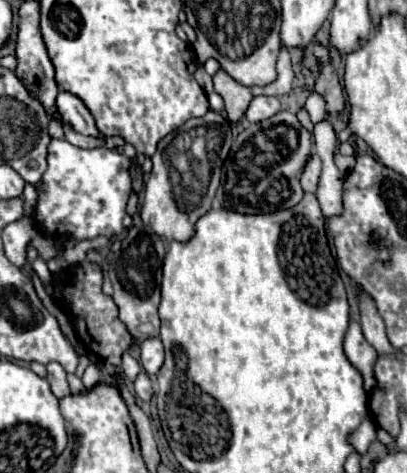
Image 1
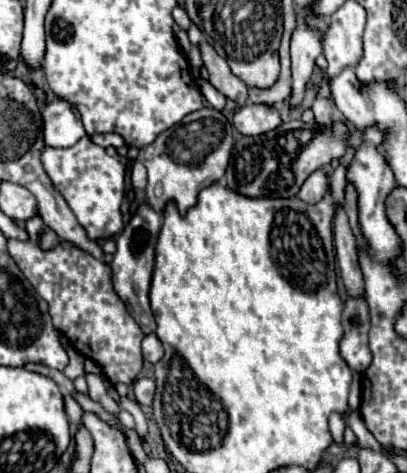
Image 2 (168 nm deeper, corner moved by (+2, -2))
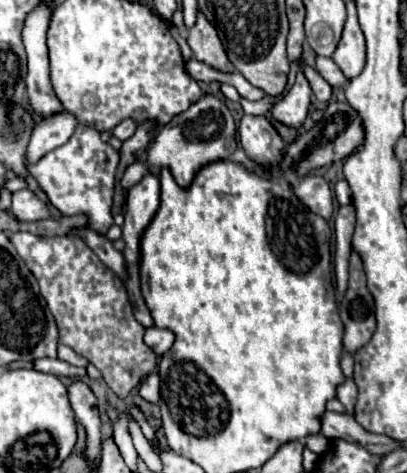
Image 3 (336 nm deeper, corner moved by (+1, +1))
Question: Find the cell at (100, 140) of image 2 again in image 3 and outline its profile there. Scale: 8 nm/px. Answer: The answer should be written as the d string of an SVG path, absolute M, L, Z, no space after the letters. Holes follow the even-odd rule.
M122 120L114 130L112 130L112 136L116 136L118 140L128 140L132 134L136 132L136 122L134 120Z

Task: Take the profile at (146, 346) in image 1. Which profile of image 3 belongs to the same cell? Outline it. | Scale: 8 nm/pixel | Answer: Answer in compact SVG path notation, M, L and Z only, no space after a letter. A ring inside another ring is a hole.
M152 326L152 328L148 328L146 334L144 334L144 342L156 352L156 356L162 356L162 354L166 354L166 352L172 348L172 344L174 344L174 334L168 332L168 330L162 330L162 328Z

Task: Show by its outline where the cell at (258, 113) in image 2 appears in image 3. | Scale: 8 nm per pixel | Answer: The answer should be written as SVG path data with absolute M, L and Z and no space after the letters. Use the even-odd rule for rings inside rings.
M244 114L238 126L238 136L246 156L258 166L274 166L280 162L280 152L284 152L284 140L266 116Z

